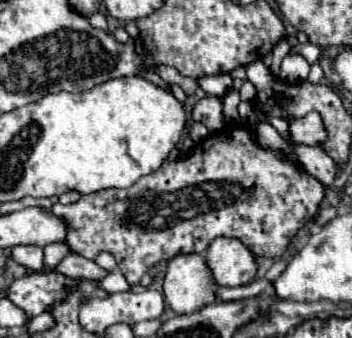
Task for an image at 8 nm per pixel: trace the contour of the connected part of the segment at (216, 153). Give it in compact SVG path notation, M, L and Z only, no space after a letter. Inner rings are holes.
M236 125L236 127L230 129L230 131L222 129L222 131L218 131L218 133L208 135L202 143L198 143L198 145L194 147L194 151L192 151L188 157L178 159L178 161L174 161L174 163L164 161L158 171L154 171L154 173L150 173L150 175L138 179L138 181L136 181L132 187L128 187L128 189L104 189L104 191L96 191L96 193L90 193L90 195L82 195L82 197L80 197L76 203L72 203L72 205L56 203L52 211L54 211L54 215L64 217L64 219L68 221L68 245L70 245L70 249L72 249L74 253L84 255L86 259L94 259L98 253L108 251L108 253L116 259L116 263L118 263L120 271L124 273L126 281L128 281L130 285L138 285L140 279L142 279L142 275L148 273L148 271L150 271L154 265L158 265L160 261L170 261L170 259L174 259L174 255L182 255L182 253L204 253L206 247L210 247L210 243L212 243L216 237L220 237L220 235L240 239L248 249L252 249L252 253L254 253L256 257L282 257L284 251L288 249L292 237L296 235L296 231L298 231L308 219L312 219L312 217L318 213L324 195L326 195L326 187L324 187L316 177L308 175L304 167L300 167L300 165L294 163L294 161L288 161L280 151L264 149L264 147L254 139L252 129L248 129L246 125Z

